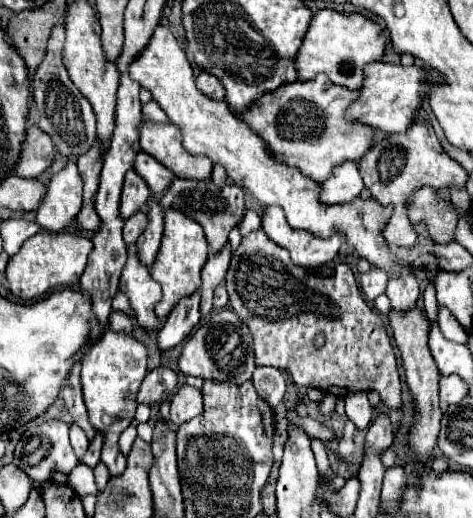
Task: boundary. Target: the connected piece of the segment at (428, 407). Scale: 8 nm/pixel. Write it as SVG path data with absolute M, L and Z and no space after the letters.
M414 306L414 310L410 310L410 314L398 314L398 310L390 308L388 314L390 326L392 326L392 334L394 340L400 348L402 360L404 360L404 372L406 372L406 384L412 392L414 398L414 406L416 406L416 420L412 426L412 436L410 436L410 444L414 448L414 452L420 458L428 458L432 454L432 448L436 444L438 438L438 430L440 430L440 420L442 420L442 410L438 404L438 380L440 380L440 372L438 366L434 366L434 358L430 354L428 348L428 332L430 332L430 324L424 316L424 312Z

